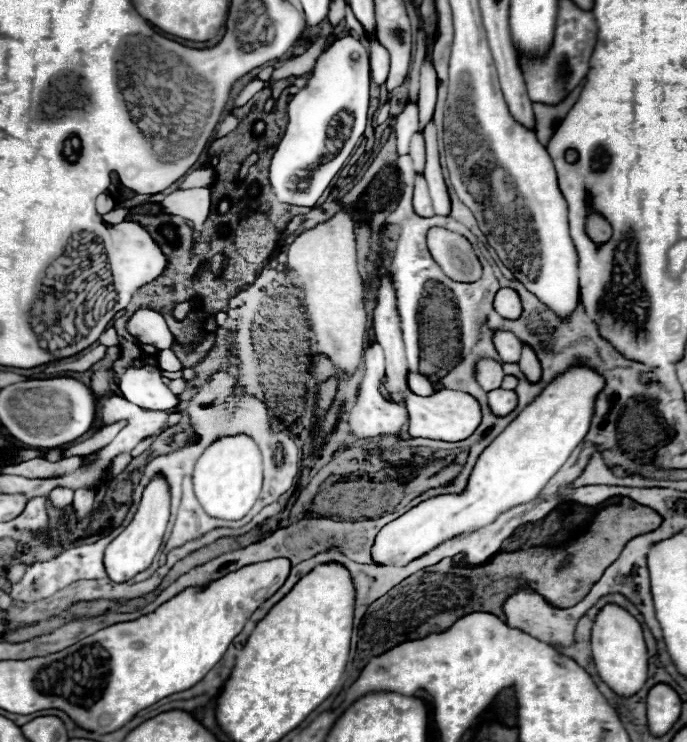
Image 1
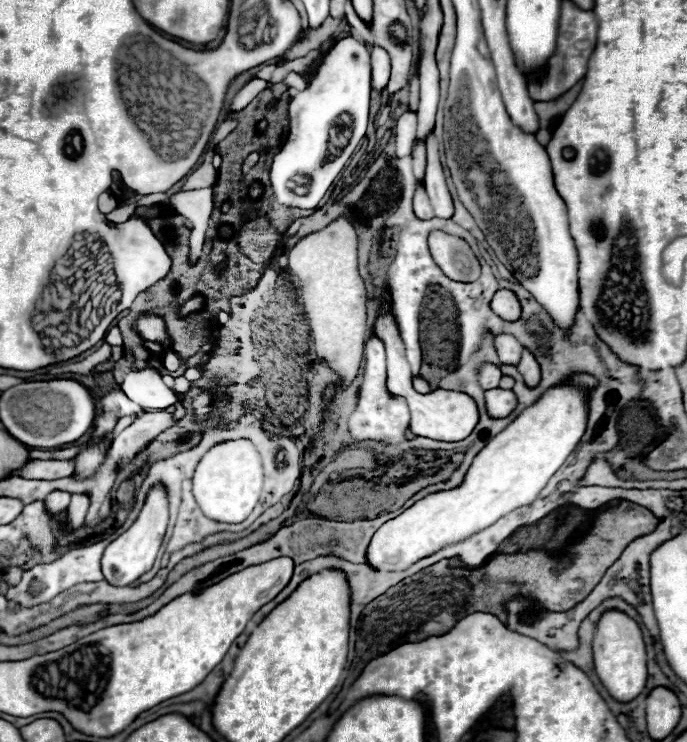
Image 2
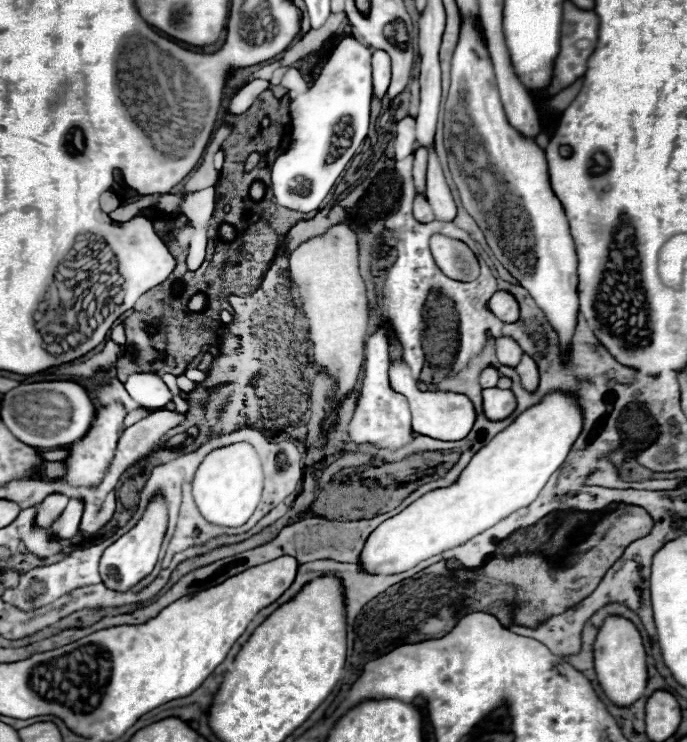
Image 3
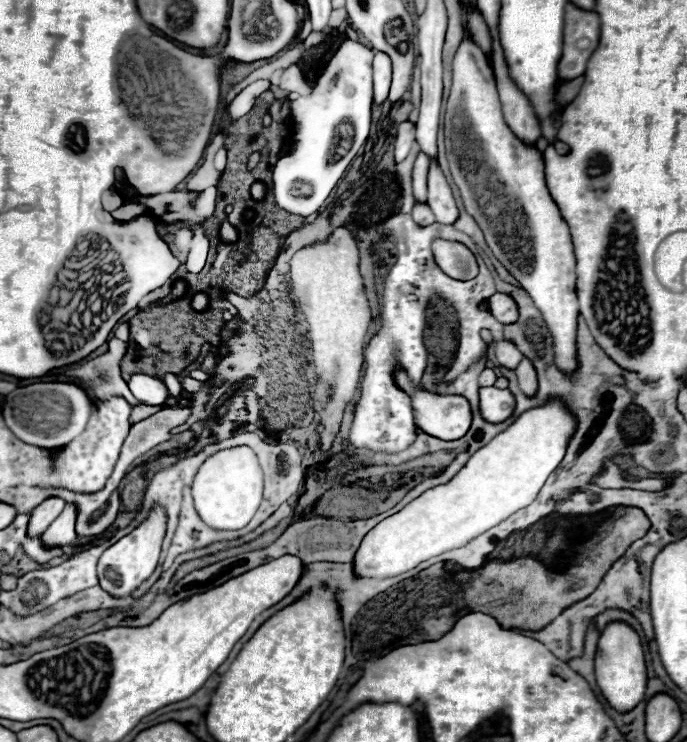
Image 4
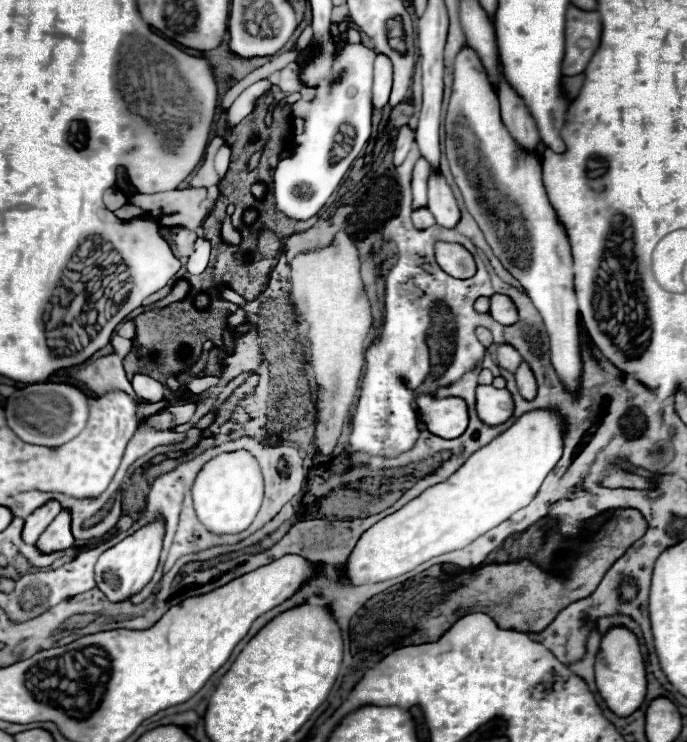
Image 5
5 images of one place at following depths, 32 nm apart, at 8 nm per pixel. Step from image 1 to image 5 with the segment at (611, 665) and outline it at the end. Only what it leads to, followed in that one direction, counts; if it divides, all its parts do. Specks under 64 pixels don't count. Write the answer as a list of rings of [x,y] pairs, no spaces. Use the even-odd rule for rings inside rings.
[[[612,626],[600,640],[600,650],[596,654],[596,688],[608,708],[618,716],[632,714],[646,696],[646,668],[640,652],[636,634],[624,626]]]

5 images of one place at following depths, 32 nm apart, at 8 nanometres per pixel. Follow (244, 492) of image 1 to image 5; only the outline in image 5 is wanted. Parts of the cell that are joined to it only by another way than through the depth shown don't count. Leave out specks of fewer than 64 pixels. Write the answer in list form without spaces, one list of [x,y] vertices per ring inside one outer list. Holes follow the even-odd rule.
[[[248,450],[218,454],[210,460],[210,464],[204,464],[204,468],[200,468],[192,486],[192,498],[198,520],[210,532],[234,534],[246,530],[258,514],[264,498],[264,480],[256,458]]]

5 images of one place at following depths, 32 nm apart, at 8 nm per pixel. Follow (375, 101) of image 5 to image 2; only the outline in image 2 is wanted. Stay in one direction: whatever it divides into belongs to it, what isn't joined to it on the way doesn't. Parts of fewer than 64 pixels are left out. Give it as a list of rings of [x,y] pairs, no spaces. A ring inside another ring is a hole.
[[[370,48],[370,66],[372,66],[372,84],[376,90],[382,90],[390,78],[390,56],[384,48]]]

